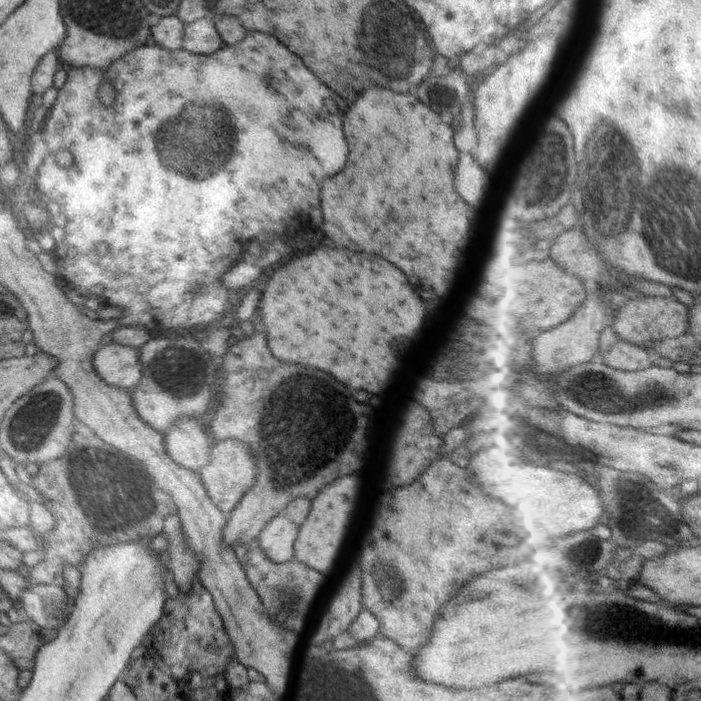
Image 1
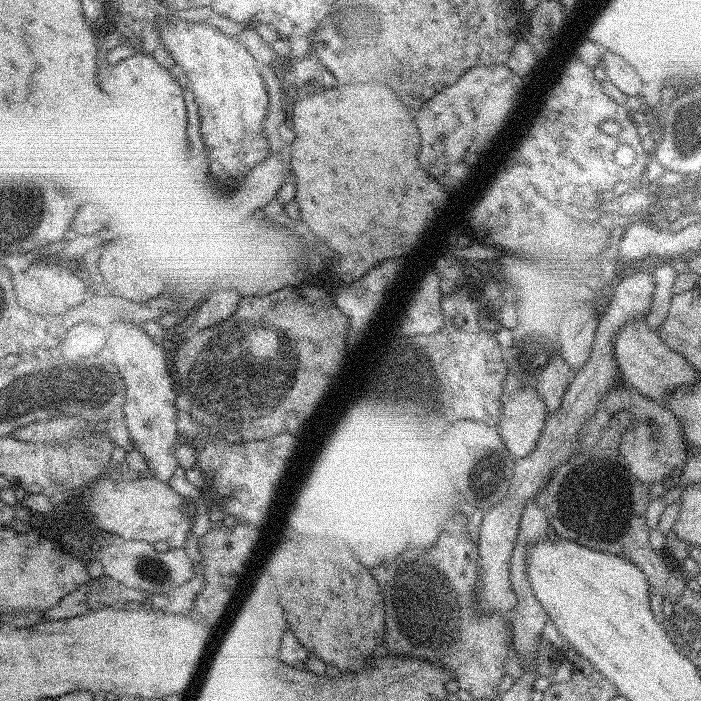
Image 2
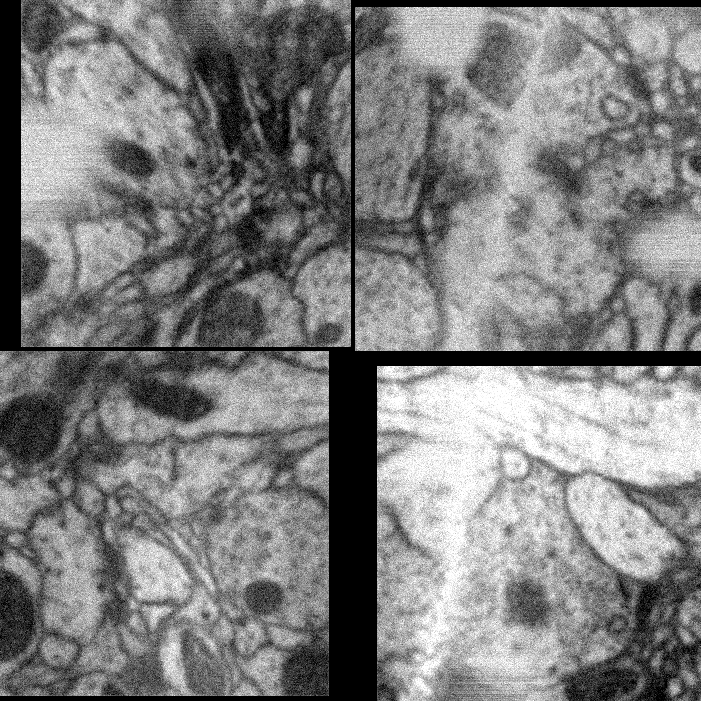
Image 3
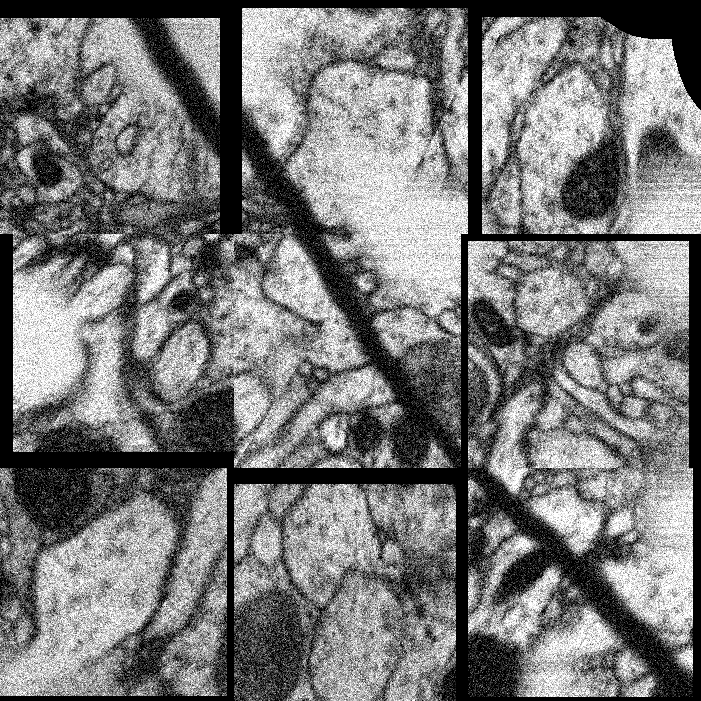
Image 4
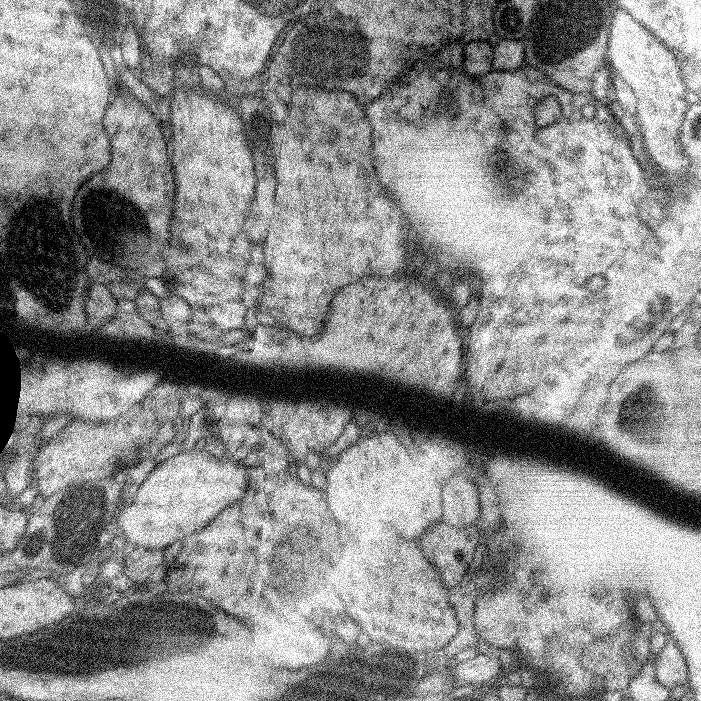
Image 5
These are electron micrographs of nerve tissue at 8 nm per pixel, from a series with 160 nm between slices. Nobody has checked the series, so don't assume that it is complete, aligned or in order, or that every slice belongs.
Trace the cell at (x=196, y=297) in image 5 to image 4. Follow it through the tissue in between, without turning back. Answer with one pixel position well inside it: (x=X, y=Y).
(x=488, y=93)

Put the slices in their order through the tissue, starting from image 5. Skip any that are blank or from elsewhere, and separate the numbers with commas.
5, 1, 2, 4, 3

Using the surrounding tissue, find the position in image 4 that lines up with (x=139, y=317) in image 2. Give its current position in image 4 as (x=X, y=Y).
(x=533, y=352)

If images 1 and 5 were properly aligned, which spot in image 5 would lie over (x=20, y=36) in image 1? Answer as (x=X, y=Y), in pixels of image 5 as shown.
(x=642, y=61)

